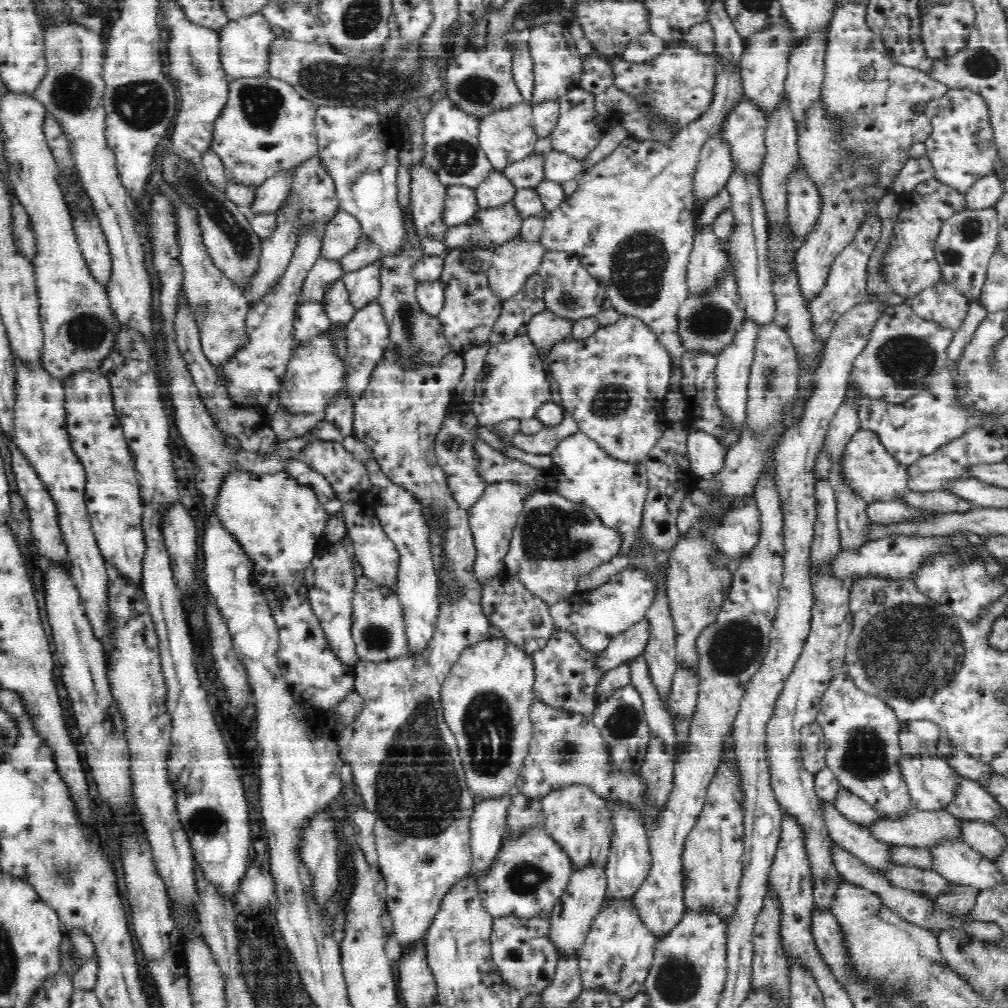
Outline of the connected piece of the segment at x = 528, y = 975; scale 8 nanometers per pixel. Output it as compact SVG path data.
M503 917L494 922L492 963L504 983L522 996L542 995L555 980L561 958L560 948L553 940L552 921L542 918Z

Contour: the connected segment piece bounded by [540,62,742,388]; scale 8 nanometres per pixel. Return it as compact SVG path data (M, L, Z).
M716 64L715 101L712 109L699 122L667 141L623 138L608 156L595 162L578 178L575 192L560 204L558 210L546 212L541 241L549 252L560 252L576 258L584 270L596 280L608 297L609 304L626 318L635 318L656 336L672 361L670 384L678 388L683 380L685 349L681 345L678 328L679 306L690 293L688 264L693 250L693 238L699 210L697 207L695 176L702 145L724 124L732 103L742 95L739 72L728 76Z

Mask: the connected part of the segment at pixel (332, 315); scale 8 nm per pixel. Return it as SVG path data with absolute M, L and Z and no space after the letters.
M342 280L331 286L323 301L332 326L344 326L346 328L358 312L358 309L352 305L348 289Z

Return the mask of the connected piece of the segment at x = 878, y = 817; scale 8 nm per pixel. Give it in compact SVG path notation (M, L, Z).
M843 787L836 794L834 807L846 820L863 828L874 828L878 822L882 821L902 821L914 812L914 808L910 806L910 810L904 810L902 814L886 813L884 810L876 809L868 801Z

